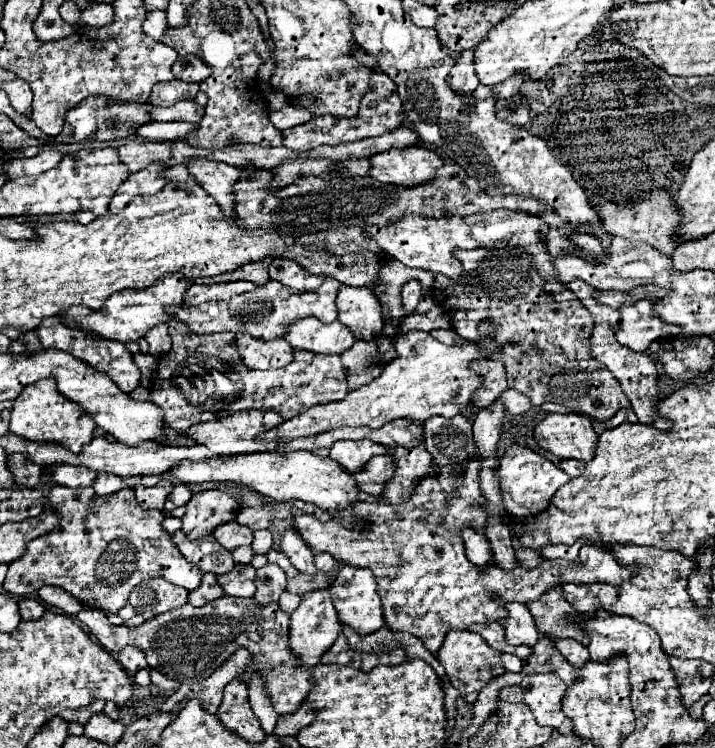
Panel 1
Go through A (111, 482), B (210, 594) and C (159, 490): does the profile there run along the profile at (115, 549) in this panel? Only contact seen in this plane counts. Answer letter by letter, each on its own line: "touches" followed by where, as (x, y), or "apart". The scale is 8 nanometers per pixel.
A: touches (111, 494)
B: touches (199, 583)
C: touches (141, 504)

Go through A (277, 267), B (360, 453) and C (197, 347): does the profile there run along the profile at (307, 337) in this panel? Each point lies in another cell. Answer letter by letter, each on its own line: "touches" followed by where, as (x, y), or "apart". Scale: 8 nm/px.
A: apart
B: apart
C: touches (327, 354)

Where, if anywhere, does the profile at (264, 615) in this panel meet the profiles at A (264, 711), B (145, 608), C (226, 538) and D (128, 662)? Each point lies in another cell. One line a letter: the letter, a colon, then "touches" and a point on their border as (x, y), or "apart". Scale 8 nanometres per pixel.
A: touches (264, 690)
B: touches (167, 611)
C: apart
D: touches (143, 653)

